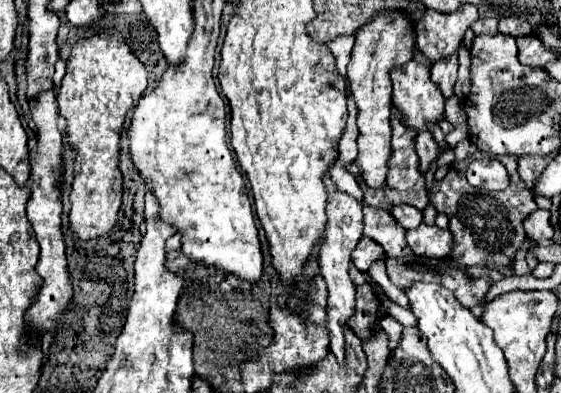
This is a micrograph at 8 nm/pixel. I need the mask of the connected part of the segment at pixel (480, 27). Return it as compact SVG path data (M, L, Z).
M486 18L486 20L474 22L470 28L474 30L474 34L496 34L496 32L498 32L496 24L498 24L496 18Z

